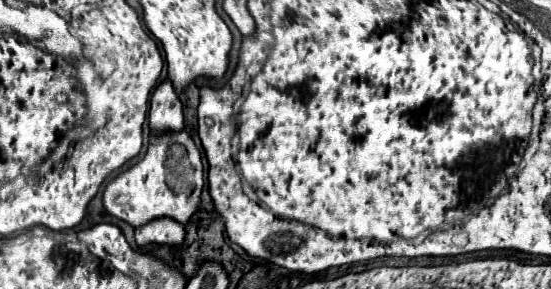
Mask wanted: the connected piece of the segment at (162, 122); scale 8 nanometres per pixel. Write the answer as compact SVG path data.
M163 80L149 102L149 126L153 132L181 130L183 128L183 108L173 82Z

